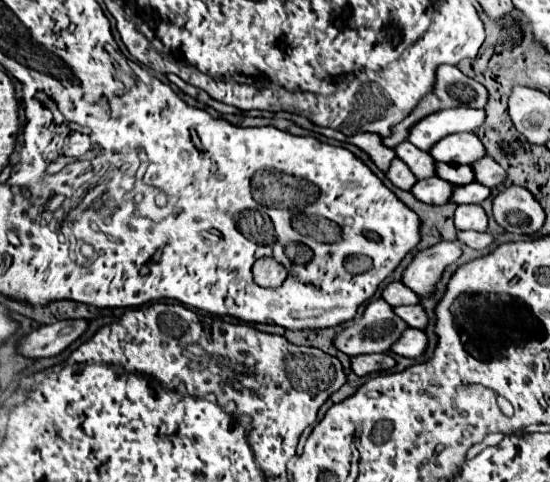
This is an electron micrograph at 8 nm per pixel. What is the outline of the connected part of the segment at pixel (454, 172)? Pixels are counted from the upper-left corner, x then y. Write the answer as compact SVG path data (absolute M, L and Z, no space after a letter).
M435 163L435 175L453 183L453 185L465 185L473 181L473 171L469 165L451 165L451 163Z

